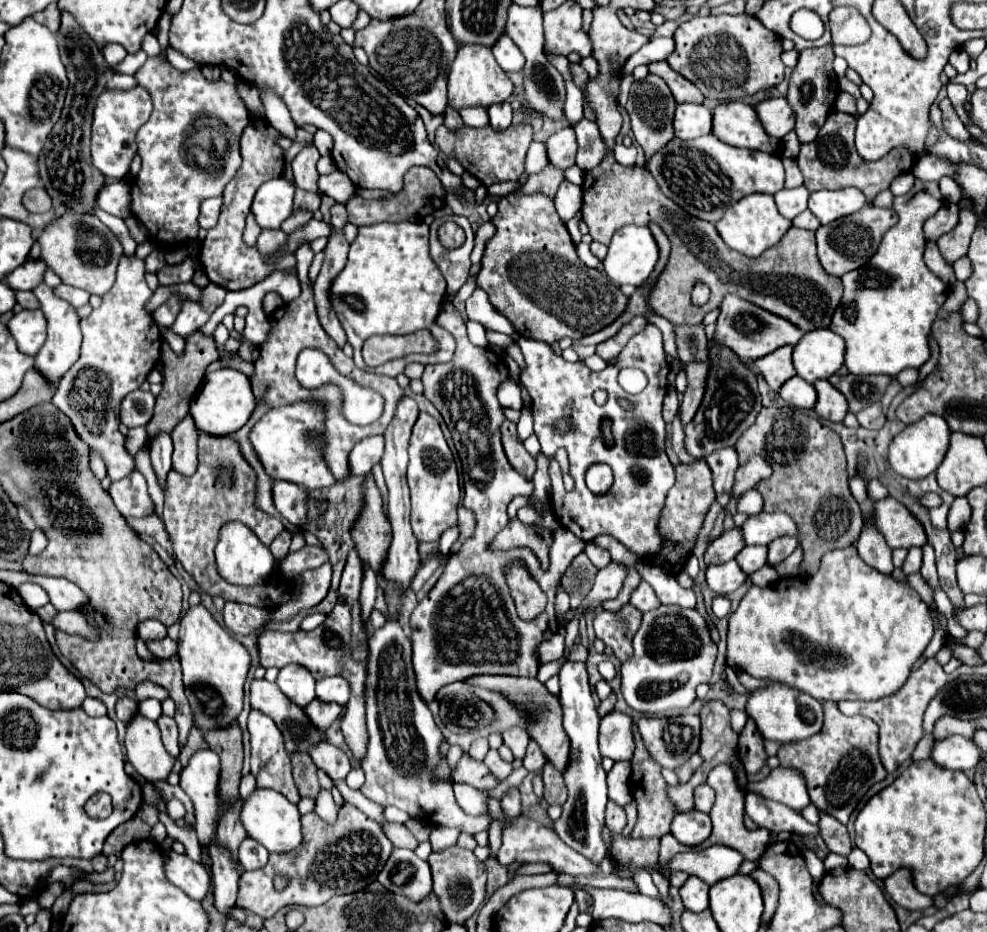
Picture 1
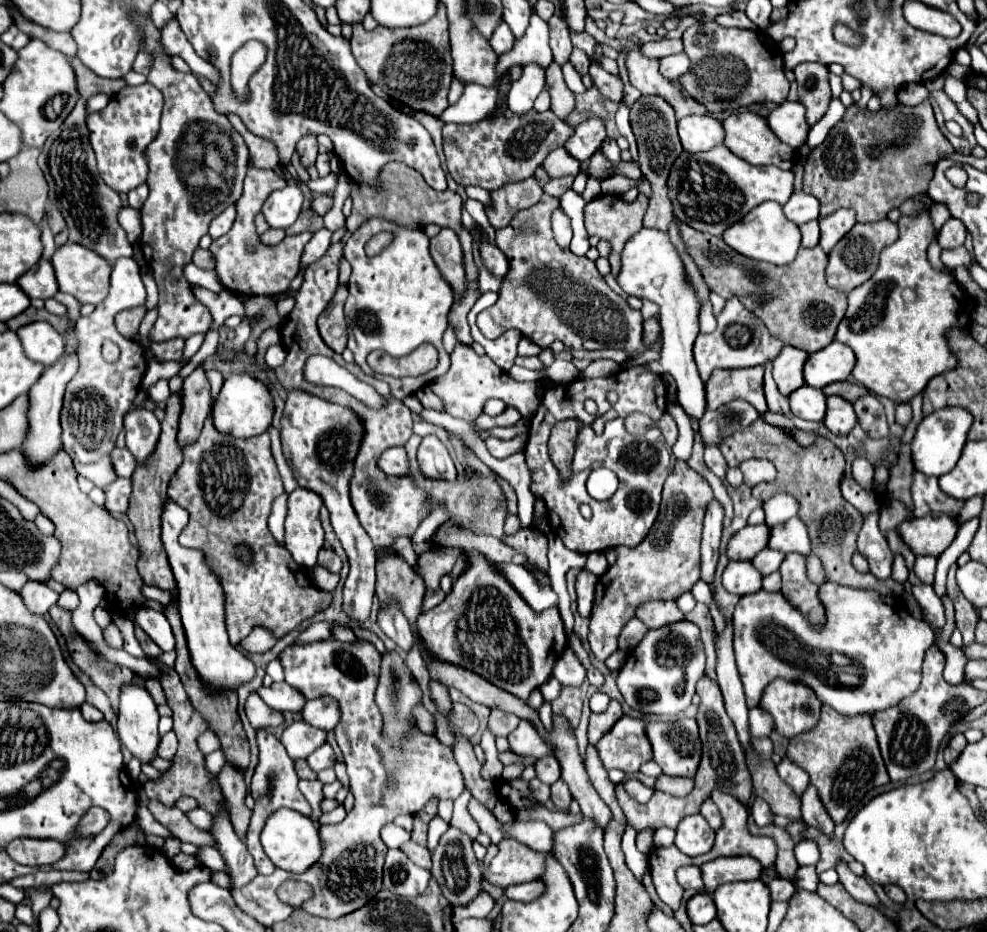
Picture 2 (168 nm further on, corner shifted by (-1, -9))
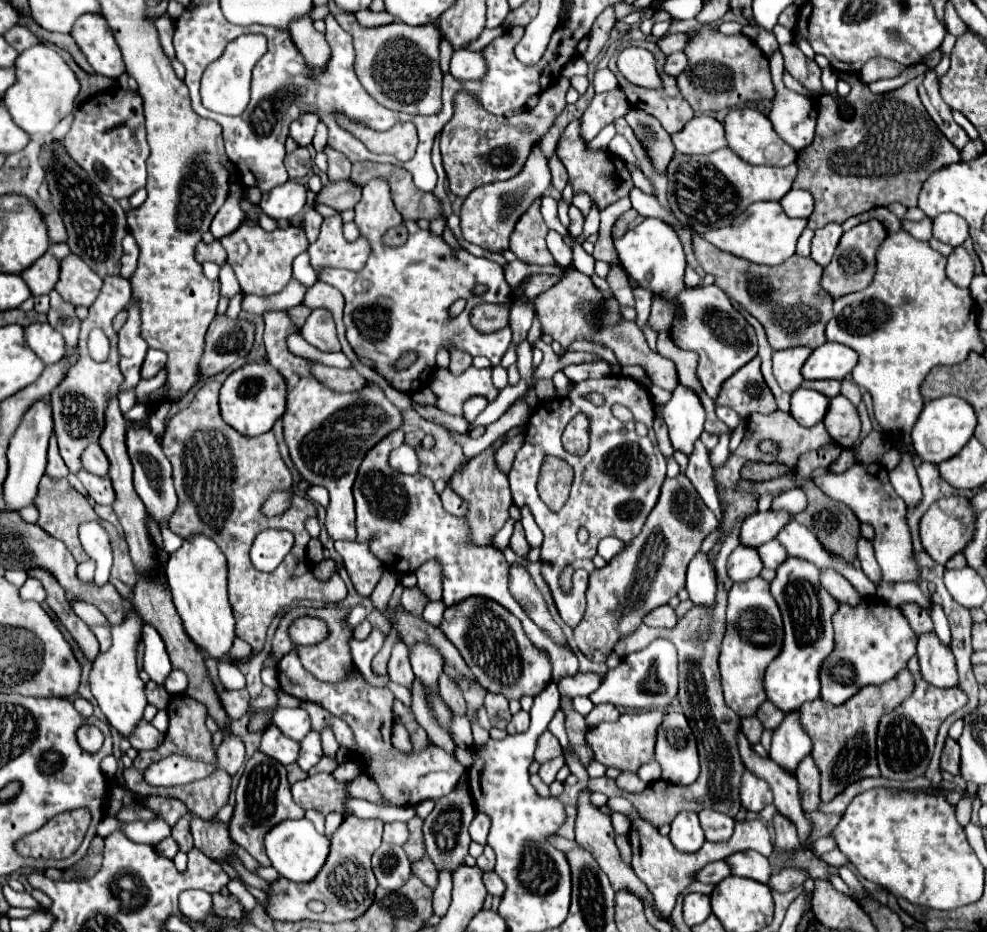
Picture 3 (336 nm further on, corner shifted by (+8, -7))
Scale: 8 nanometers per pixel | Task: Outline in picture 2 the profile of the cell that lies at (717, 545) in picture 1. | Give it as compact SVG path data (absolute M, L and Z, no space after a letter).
M767 524L745 526L731 538L727 546L727 556L731 560L751 560L759 554L759 550L767 548L769 536L771 536L771 528Z

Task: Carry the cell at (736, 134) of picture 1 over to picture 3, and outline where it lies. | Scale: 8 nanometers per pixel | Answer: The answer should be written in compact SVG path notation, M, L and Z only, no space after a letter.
M734 108L734 110L730 110L726 120L724 120L724 130L726 130L728 148L748 164L788 166L798 156L798 152L796 150L792 152L792 148L784 140L780 140L780 136L774 132L768 116L764 116L758 110L752 110L752 108Z

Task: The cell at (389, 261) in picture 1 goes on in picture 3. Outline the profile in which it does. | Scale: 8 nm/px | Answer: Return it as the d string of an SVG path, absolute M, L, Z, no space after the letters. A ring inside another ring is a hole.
M370 180L362 188L362 198L354 206L354 214L354 222L360 230L360 236L366 238L372 248L366 265L360 272L324 268L319 274L319 280L332 284L344 294L344 326L352 350L358 356L372 360L374 370L384 376L396 390L406 394L418 392L424 382L428 384L430 374L436 366L436 352L452 342L454 346L466 350L472 356L486 356L492 366L498 366L512 340L510 326L492 334L478 334L476 328L470 324L468 314L480 302L510 302L512 290L504 280L502 266L486 258L476 258L466 250L452 252L440 236L434 236L430 230L420 230L414 220L406 220L406 244L396 248L384 246L382 234L388 228L402 224L402 216L392 204L390 188L384 180ZM366 208L372 210L366 214ZM478 284L486 286L484 294L474 294L474 288ZM456 298L466 298L468 306L458 318L450 320L448 306ZM408 350L418 352L418 362L402 372L396 372L392 364L398 360L400 354Z

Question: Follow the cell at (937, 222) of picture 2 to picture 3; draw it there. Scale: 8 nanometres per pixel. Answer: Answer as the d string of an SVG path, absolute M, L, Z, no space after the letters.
M924 218L920 222L902 220L902 226L904 226L906 232L910 232L918 240L930 240L932 238L932 220L930 218Z

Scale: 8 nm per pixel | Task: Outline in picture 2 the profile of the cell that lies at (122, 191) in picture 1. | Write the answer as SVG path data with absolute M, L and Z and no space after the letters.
M125 206L119 212L119 224L123 226L123 230L127 232L127 238L131 244L137 244L139 236L141 236L141 220L139 220L139 210Z

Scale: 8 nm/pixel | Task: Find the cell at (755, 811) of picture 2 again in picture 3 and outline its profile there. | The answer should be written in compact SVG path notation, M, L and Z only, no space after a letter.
M744 772L742 776L742 790L740 790L742 806L750 812L760 812L764 806L772 804L772 792L768 784L750 772Z

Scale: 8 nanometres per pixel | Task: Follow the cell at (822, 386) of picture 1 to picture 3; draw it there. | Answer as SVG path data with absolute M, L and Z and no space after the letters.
M842 396L830 400L830 410L826 412L824 426L832 440L842 448L850 448L860 434L860 418L856 408Z

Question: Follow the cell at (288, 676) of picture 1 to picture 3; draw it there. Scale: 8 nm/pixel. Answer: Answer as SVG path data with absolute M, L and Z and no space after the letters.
M220 662L218 670L220 670L220 682L224 684L226 690L232 690L232 688L244 688L244 686L246 686L244 676L240 674L240 670L234 670L232 664Z

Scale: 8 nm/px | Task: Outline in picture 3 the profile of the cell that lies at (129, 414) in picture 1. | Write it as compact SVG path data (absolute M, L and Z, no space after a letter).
M134 422L126 428L126 448L128 448L128 456L134 466L134 488L136 488L138 496L142 498L148 514L156 522L168 520L176 508L178 498L176 498L176 492L172 486L172 466L170 466L168 458L164 456L162 446L156 442L156 438L148 426L138 426L138 422Z

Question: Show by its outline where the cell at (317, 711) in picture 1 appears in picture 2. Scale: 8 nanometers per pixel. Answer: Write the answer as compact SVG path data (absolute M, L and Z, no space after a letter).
M303 720L285 726L283 736L281 736L281 744L285 746L287 754L293 760L299 760L299 758L305 760L323 742L325 742L325 732L319 732L317 728L311 728L309 724L303 724Z

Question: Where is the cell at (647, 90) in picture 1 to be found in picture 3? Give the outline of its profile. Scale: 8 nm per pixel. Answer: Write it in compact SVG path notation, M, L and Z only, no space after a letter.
M630 110L624 118L644 146L646 154L650 156L656 172L664 174L668 162L674 156L674 144L670 140L670 134L662 128L658 118L646 114L644 110Z

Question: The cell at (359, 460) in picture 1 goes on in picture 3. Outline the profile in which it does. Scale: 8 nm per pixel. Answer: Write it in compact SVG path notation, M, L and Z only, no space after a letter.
M402 444L400 448L390 452L390 468L402 472L402 474L416 474L418 472L418 456L416 452Z

